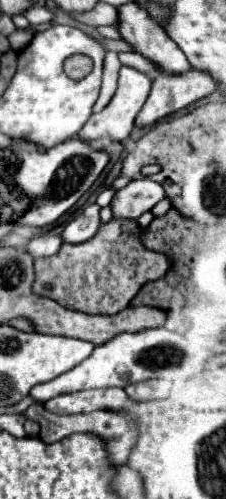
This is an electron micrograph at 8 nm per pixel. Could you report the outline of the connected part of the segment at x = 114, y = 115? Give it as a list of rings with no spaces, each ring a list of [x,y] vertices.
[[[123,65],[119,71],[119,87],[117,87],[111,103],[101,113],[95,113],[89,117],[89,121],[85,123],[85,127],[79,133],[79,139],[85,143],[93,143],[103,137],[109,137],[111,141],[119,141],[119,143],[125,141],[133,129],[133,121],[135,121],[137,113],[141,111],[141,107],[149,95],[149,89],[151,89],[151,79],[145,73]]]

